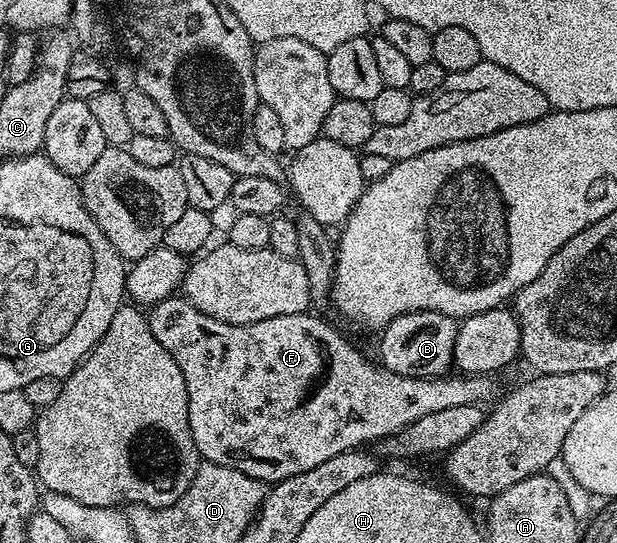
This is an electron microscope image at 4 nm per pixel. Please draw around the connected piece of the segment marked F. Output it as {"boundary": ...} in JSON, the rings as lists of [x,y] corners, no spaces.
{"boundary":[[[183,297],[163,299],[151,304],[150,310],[147,312],[150,333],[154,333],[154,337],[158,337],[162,349],[166,349],[166,353],[170,353],[170,357],[174,357],[174,361],[178,361],[178,369],[182,369],[182,377],[186,381],[186,393],[188,394],[190,433],[194,433],[194,445],[198,445],[198,453],[203,462],[238,469],[242,473],[246,473],[246,477],[260,479],[265,485],[281,483],[286,477],[294,477],[294,473],[306,473],[306,469],[315,469],[316,466],[322,465],[322,461],[330,461],[330,457],[338,457],[338,453],[355,451],[368,445],[364,443],[379,444],[380,440],[387,435],[397,435],[406,425],[418,421],[418,417],[426,417],[426,413],[438,413],[442,409],[451,409],[453,405],[470,405],[471,403],[488,405],[501,398],[502,390],[500,391],[500,387],[495,383],[492,375],[467,376],[463,373],[452,373],[447,377],[415,379],[387,371],[375,362],[372,364],[350,340],[343,339],[326,320],[319,319],[318,316],[312,314],[316,313],[283,315],[282,317],[270,317],[266,321],[254,321],[250,325],[234,325],[226,321],[218,321],[214,317],[194,309],[194,305]]]}

